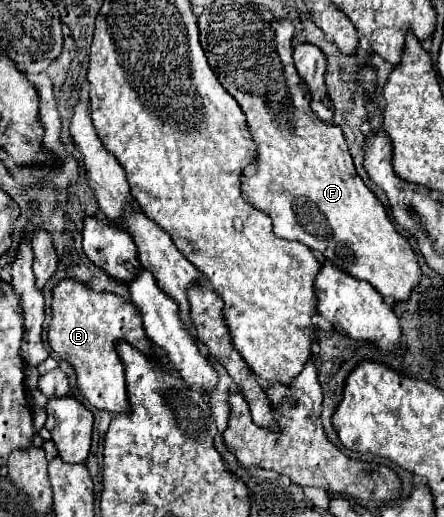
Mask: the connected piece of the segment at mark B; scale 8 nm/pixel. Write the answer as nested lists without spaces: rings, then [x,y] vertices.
[[[63,279],[53,289],[49,345],[57,357],[65,359],[75,369],[77,387],[85,395],[89,405],[113,415],[131,411],[125,389],[123,363],[115,349],[119,341],[127,341],[143,353],[151,351],[153,357],[149,337],[143,331],[141,313],[137,313],[133,303],[113,293],[95,293],[93,289],[87,289],[85,285],[71,279]]]

